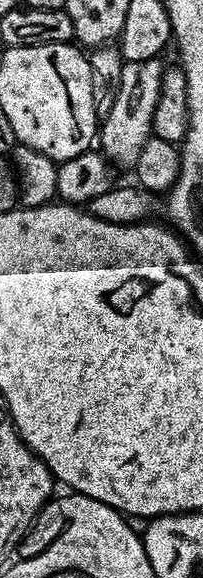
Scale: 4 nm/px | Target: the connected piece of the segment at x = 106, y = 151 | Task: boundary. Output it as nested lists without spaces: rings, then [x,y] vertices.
[[[158,57],[144,62],[124,62],[121,69],[121,89],[117,89],[117,101],[113,101],[113,109],[102,118],[97,131],[97,143],[102,154],[106,155],[116,168],[134,168],[145,141],[151,139],[153,117],[163,88],[165,63],[162,61],[163,59]]]

